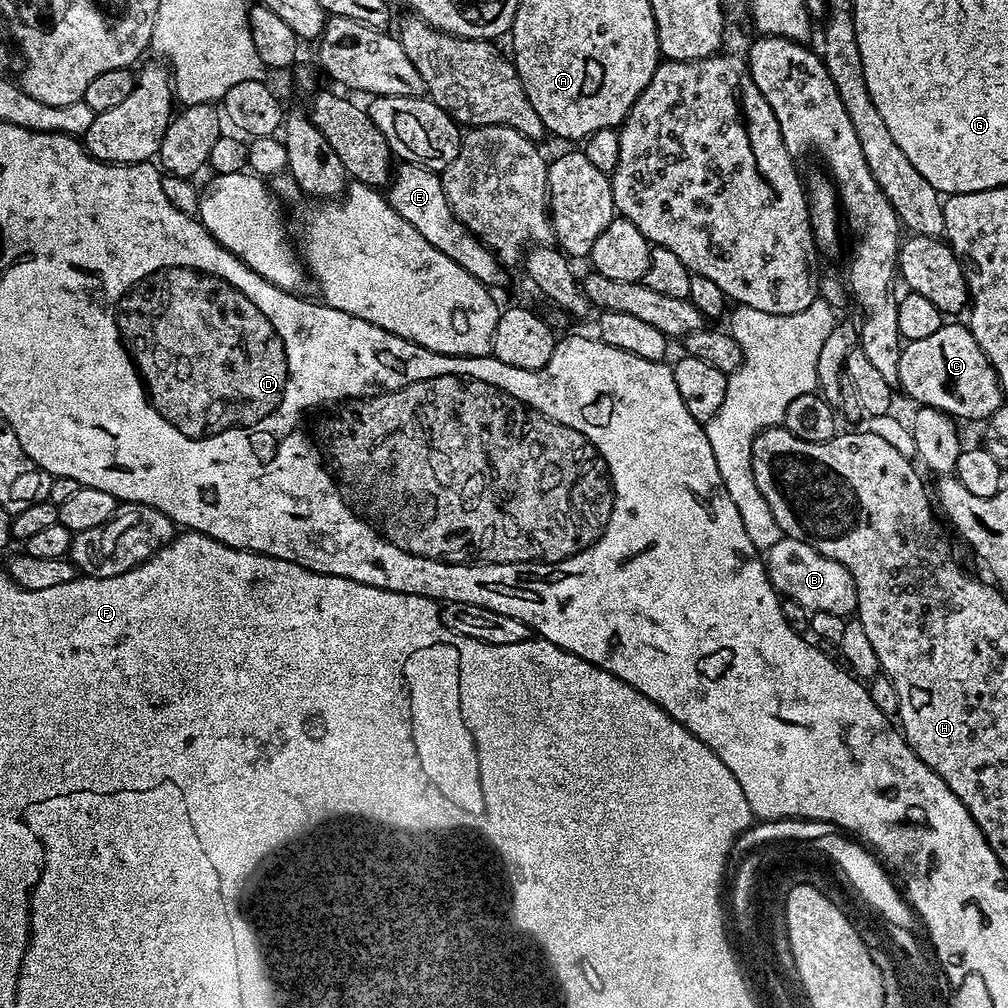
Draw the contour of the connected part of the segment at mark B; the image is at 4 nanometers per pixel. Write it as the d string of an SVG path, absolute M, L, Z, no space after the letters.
M781 538L766 549L768 576L776 591L800 603L809 613L829 612L845 618L856 612L856 587L846 566L826 558L804 540Z

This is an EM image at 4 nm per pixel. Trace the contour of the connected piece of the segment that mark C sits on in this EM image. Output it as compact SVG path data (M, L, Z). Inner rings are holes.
M946 322L930 338L909 340L900 354L900 388L920 406L937 408L953 418L987 421L1002 403L996 371L963 323Z

